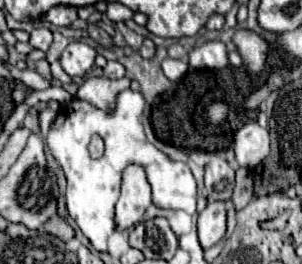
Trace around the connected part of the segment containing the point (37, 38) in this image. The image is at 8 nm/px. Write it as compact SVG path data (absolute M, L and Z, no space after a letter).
M42 26L42 28L34 28L30 32L30 46L32 48L38 48L38 50L46 52L50 48L50 44L52 44L52 32L48 28Z

